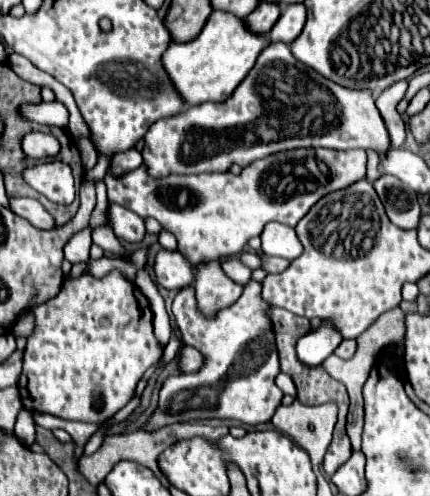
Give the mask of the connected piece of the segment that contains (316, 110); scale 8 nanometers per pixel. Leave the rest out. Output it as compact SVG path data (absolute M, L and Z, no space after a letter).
M278 41L262 49L248 77L244 77L244 81L234 89L234 93L226 101L188 107L178 115L164 117L150 125L148 133L144 135L142 157L148 165L150 175L164 177L168 173L226 173L232 165L244 167L272 153L310 147L374 149L380 159L384 159L384 153L388 153L390 149L390 137L370 91L340 87L338 83L318 75L314 69L308 69L298 63L290 47Z

